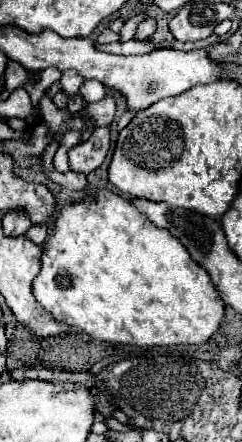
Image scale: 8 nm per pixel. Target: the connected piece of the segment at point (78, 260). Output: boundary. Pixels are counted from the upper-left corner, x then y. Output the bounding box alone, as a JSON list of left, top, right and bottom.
[32,190,224,348]

